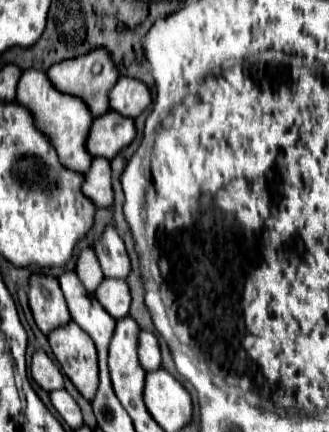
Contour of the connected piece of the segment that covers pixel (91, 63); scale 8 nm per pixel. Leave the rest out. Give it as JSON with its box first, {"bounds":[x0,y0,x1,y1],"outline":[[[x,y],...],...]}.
{"bounds":[48,49,120,117],"outline":[[[94,49],[92,53],[84,57],[74,57],[70,61],[60,61],[48,69],[48,77],[54,83],[54,87],[62,93],[70,93],[76,97],[82,97],[92,115],[100,117],[102,113],[108,113],[108,89],[116,85],[116,79],[120,79],[120,73],[116,65],[112,65],[112,57],[108,57],[108,49]]]}

